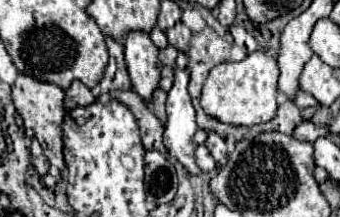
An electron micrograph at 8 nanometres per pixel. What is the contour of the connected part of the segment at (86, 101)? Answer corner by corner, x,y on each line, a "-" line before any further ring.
73,82
71,88
65,92
65,108
67,110
73,110
77,106
89,106
93,104
97,98
93,96
93,92
81,84
81,82

